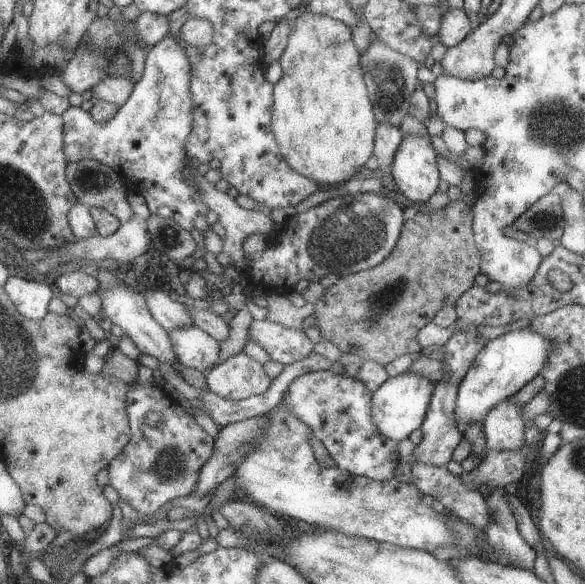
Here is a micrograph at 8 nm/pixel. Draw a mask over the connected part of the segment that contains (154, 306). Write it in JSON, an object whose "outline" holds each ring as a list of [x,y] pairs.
{"outline":[[[151,290],[145,297],[155,319],[168,331],[196,325],[190,307],[176,302],[166,291]]]}

